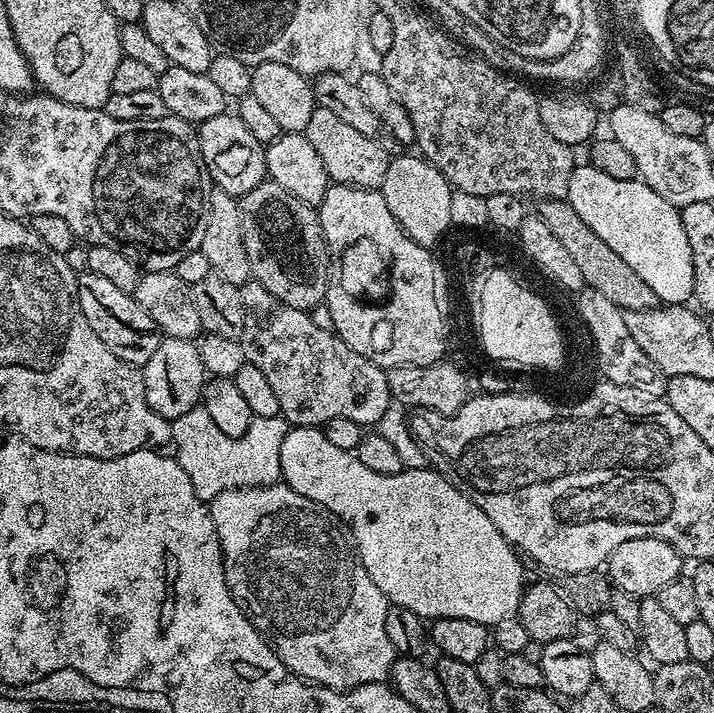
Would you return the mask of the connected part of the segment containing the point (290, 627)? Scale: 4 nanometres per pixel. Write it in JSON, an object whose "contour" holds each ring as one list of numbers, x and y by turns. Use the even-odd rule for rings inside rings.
{"contour":[[277,482,246,488,227,488,224,492,212,497,210,511,216,533,220,539,220,549,224,552,224,577,228,583,228,589,232,591,232,597,250,617,256,631,271,644,273,652,284,661,284,665,291,672,295,672,305,681,337,690,347,690,365,682,384,682,389,679,392,665,398,659,396,647,392,644,390,634,386,630,390,601,382,594,382,590,378,590,376,583,367,574,361,574,358,571,358,560,354,555,353,545,346,532,346,537,344,537,343,530,339,528,341,525,338,523,337,517,332,515,329,508,298,494,298,490,294,490,288,484]]}

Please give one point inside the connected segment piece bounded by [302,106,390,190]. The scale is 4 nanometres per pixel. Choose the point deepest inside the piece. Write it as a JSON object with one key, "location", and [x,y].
{"location":[348,157]}

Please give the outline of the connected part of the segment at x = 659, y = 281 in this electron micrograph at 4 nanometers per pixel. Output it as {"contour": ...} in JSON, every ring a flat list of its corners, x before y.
{"contour":[[585,162,581,168,580,165,573,167,566,199,576,213,656,291,657,297,665,305,680,306,691,298,692,287,696,284,696,264,692,261,694,245,689,229,684,229,676,213,677,205,667,195,659,196,650,185,644,183,640,180,619,180]]}

